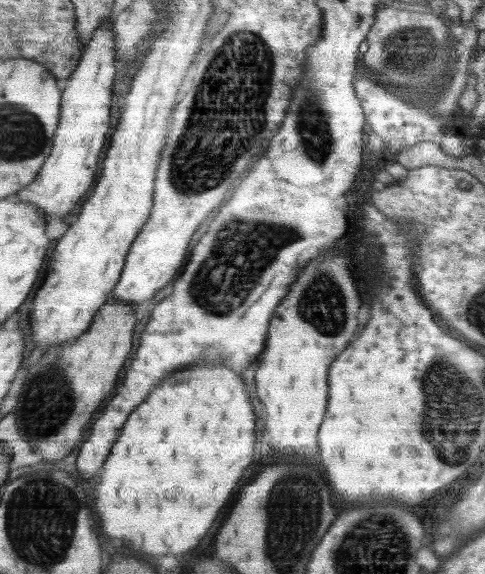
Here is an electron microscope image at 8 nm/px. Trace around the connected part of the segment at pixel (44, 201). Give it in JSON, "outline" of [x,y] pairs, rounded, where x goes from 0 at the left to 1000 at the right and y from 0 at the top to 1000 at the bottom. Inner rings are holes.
{"outline":[[[229,35],[216,44],[208,44],[208,52],[200,52],[179,77],[161,110],[161,118],[132,145],[134,155],[130,183],[126,185],[124,223],[113,233],[113,251],[105,272],[91,282],[91,291],[82,294],[80,307],[64,322],[52,324],[39,336],[33,336],[39,352],[56,352],[72,359],[89,380],[101,387],[109,380],[134,380],[155,355],[167,348],[167,341],[188,328],[192,307],[200,300],[200,282],[204,268],[216,251],[216,233],[225,226],[225,181],[229,181],[229,143],[237,136],[237,108],[233,108],[233,85],[237,85],[237,66],[233,66],[233,49]]]}

